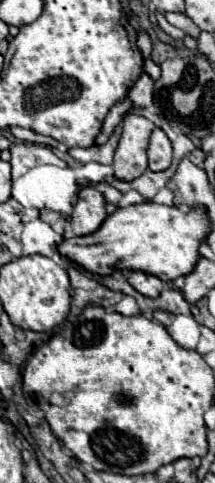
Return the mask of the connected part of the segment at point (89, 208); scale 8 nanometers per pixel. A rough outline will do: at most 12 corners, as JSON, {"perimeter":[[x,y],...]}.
{"perimeter":[[82,188],[70,216],[74,236],[86,236],[106,220],[106,200]]}

